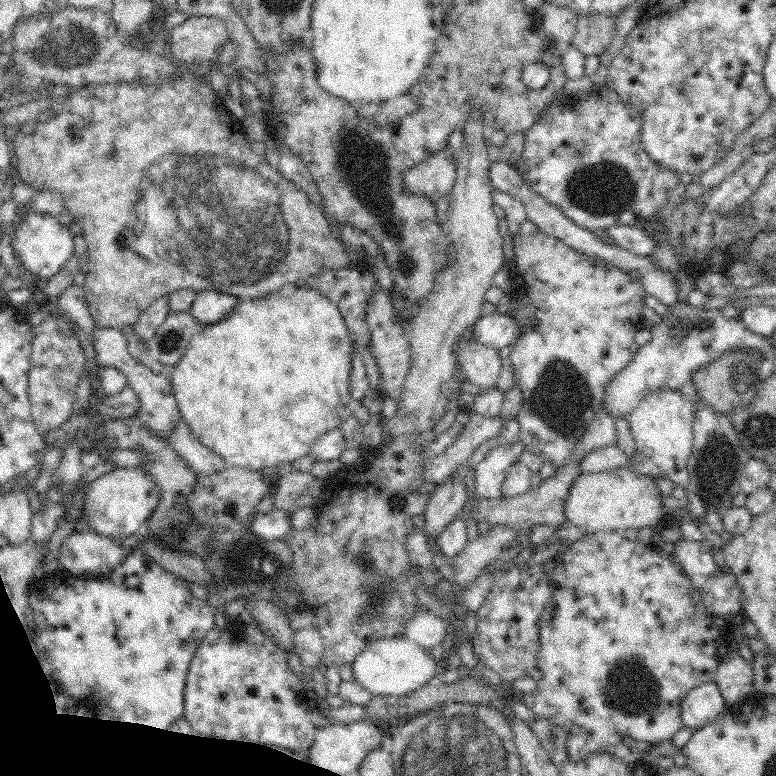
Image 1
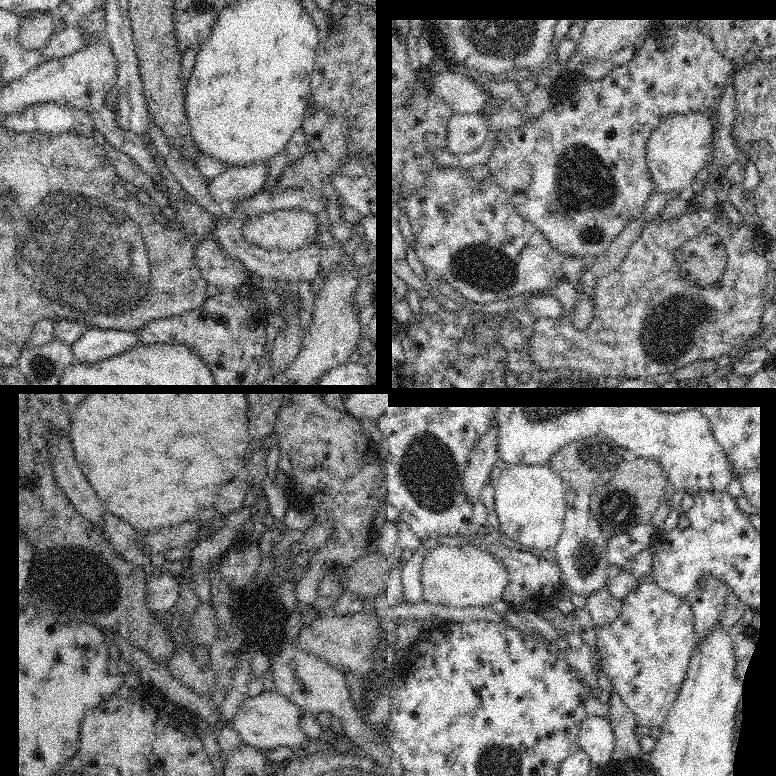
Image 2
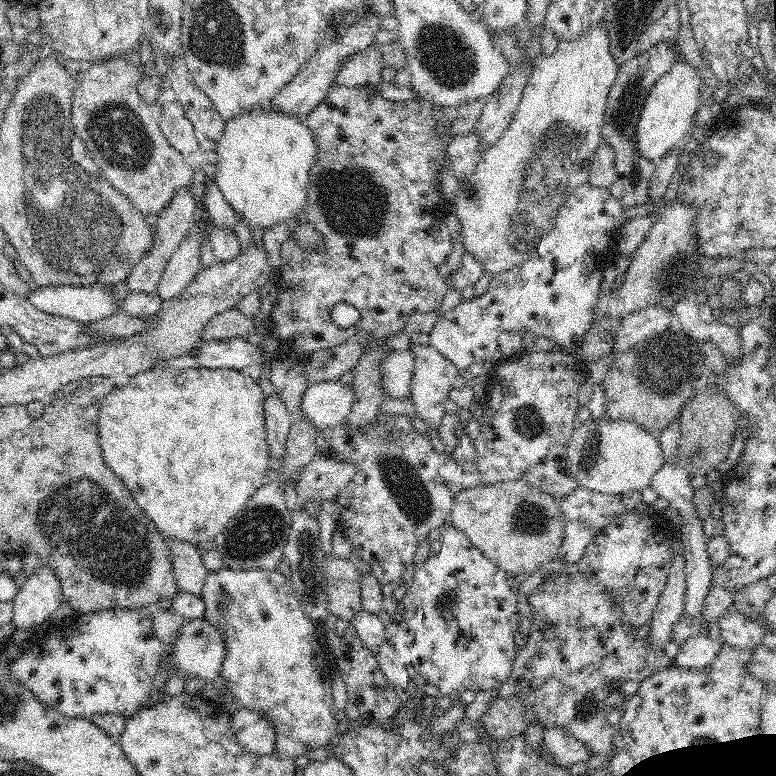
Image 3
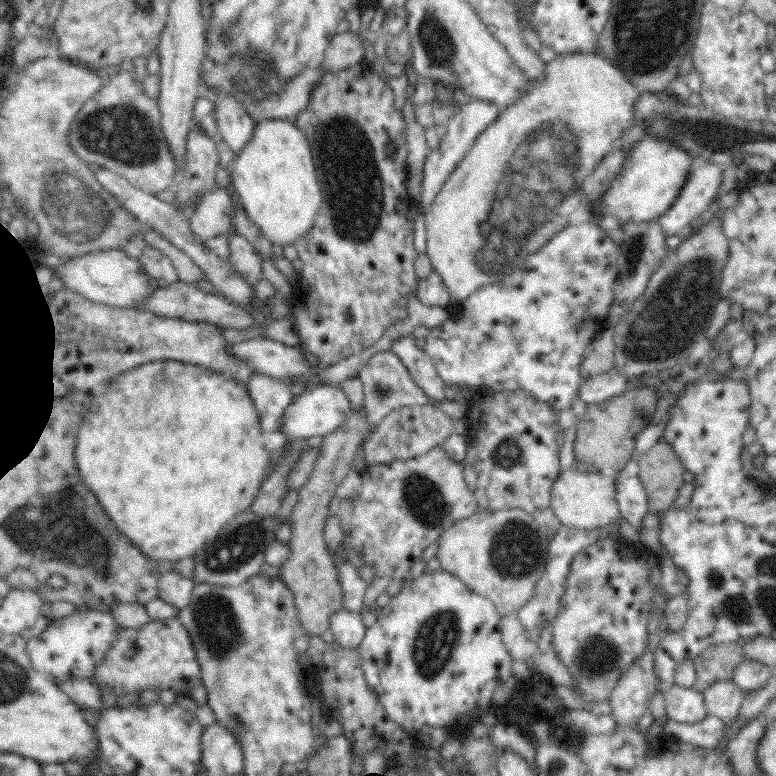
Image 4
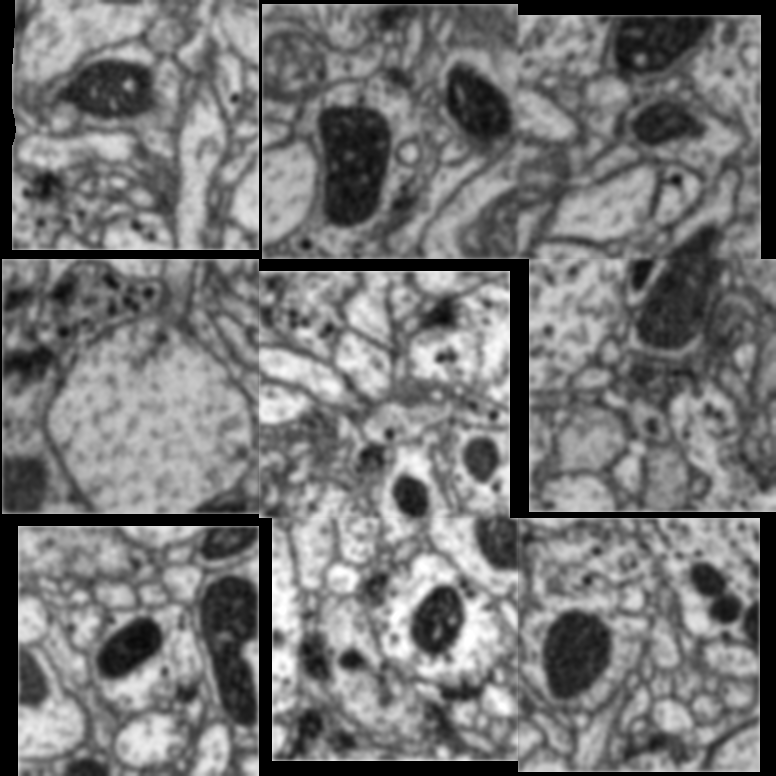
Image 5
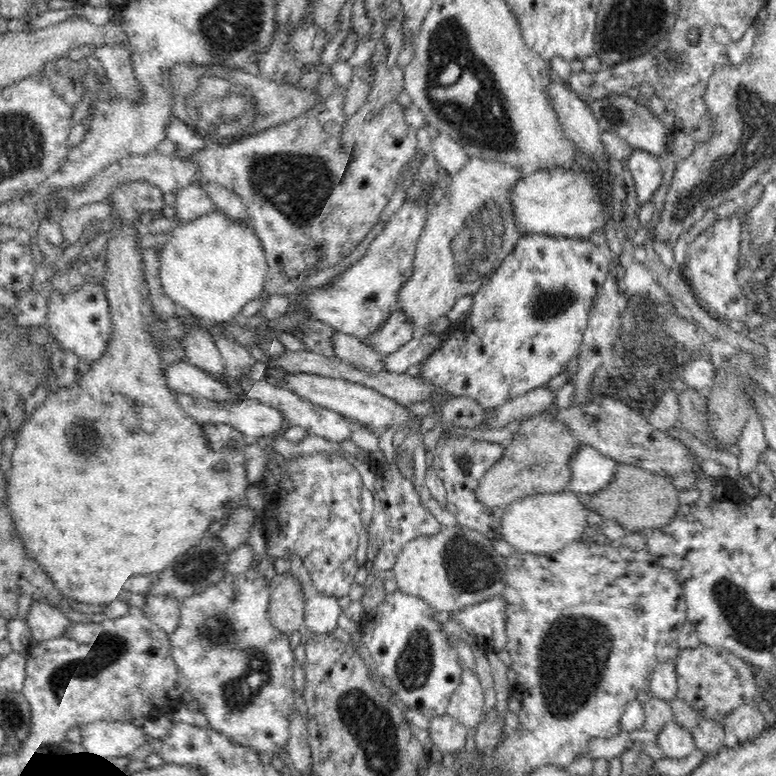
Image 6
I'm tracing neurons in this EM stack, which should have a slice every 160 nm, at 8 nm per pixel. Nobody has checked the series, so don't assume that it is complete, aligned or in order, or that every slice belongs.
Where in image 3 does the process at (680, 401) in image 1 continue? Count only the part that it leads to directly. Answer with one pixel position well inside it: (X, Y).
(617, 459)

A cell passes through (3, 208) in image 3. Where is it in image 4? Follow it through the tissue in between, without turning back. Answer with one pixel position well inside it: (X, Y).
(78, 217)

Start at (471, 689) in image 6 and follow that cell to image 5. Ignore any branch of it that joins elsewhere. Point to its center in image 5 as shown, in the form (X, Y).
(498, 701)

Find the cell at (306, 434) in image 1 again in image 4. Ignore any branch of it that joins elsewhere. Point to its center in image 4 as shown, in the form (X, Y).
(176, 463)

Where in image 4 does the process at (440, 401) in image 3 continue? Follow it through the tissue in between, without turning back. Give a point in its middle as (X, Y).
(420, 365)

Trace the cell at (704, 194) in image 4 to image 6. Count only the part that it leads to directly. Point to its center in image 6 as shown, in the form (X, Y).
(648, 174)

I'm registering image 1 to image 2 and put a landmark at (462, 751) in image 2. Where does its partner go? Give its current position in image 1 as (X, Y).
(595, 681)

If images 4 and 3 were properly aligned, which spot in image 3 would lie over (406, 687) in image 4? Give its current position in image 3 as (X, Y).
(429, 656)

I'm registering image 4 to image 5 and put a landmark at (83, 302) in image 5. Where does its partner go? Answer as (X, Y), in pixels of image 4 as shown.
(78, 344)

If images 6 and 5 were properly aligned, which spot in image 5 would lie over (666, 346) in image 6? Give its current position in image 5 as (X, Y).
(706, 331)

